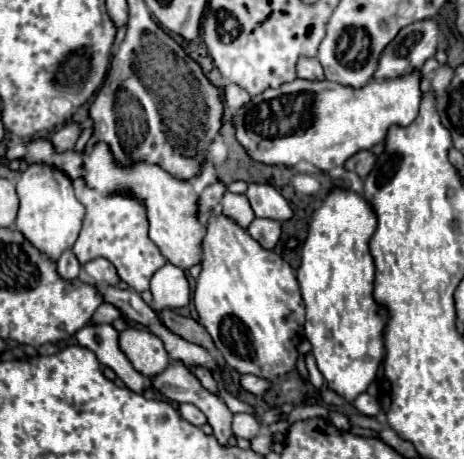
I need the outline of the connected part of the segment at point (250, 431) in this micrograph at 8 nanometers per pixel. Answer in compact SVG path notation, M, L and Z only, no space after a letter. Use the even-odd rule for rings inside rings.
M234 414L234 422L232 422L232 432L238 438L246 438L252 440L260 430L258 420L252 414Z

